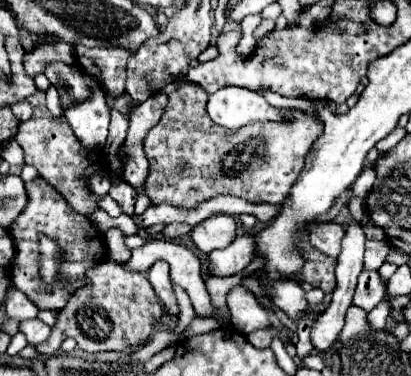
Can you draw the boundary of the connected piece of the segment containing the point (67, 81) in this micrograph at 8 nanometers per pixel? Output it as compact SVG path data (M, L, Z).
M50 63L44 71L44 75L52 81L52 85L60 91L66 91L70 95L60 95L62 109L68 107L68 103L82 103L84 99L92 97L90 87L84 83L82 75L66 63Z

